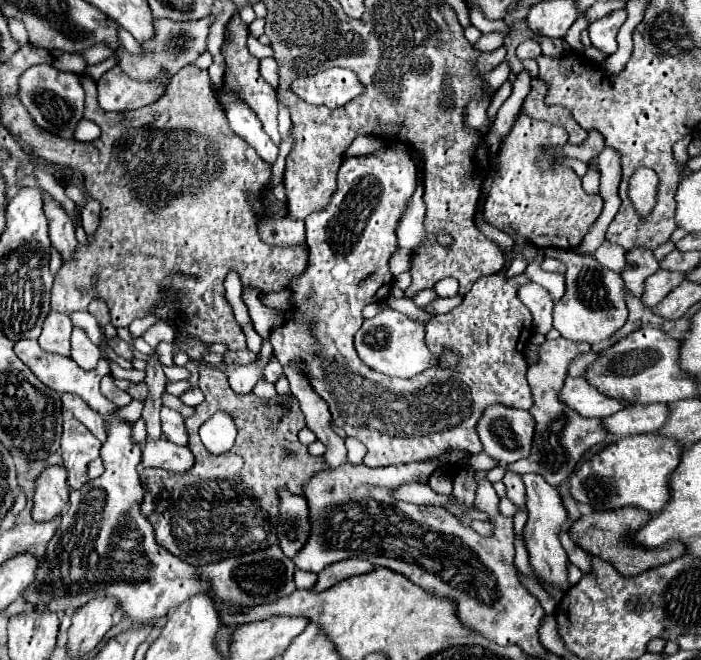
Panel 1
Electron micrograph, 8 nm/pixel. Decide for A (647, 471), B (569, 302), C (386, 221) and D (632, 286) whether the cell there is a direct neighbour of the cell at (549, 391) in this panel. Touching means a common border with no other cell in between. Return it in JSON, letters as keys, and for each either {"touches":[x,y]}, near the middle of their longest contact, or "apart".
{"A":{"touches":[575,468]},"B":{"touches":[575,340]},"C":{"touches":[529,388]},"D":"apart"}

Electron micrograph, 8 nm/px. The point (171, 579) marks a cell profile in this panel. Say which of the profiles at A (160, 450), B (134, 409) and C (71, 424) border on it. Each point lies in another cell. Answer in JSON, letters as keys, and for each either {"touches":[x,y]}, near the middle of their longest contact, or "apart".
{"A":{"touches":[141,455]},"B":{"touches":[123,417]},"C":{"touches":[82,485]}}

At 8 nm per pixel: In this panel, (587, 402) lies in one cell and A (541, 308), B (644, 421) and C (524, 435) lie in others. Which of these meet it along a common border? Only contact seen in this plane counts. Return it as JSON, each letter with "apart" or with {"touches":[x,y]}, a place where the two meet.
{"A":"apart","B":{"touches":[614,413]},"C":"apart"}

